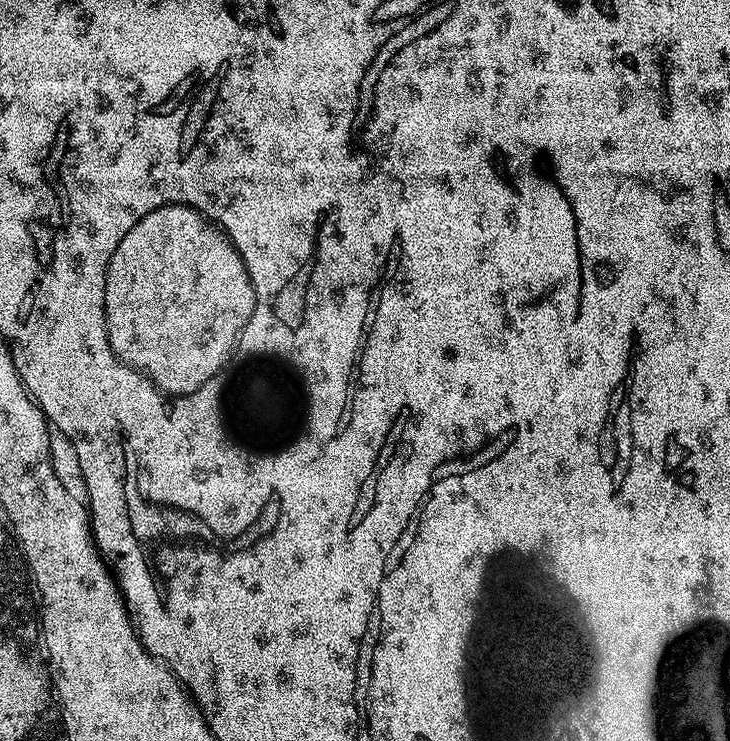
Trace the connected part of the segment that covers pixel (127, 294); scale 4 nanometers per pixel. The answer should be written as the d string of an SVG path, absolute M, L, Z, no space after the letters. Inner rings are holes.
M164 204L158 210L146 214L146 218L142 218L132 227L130 234L126 234L122 242L118 242L118 250L114 250L110 258L110 266L106 270L104 309L106 310L106 334L112 352L122 363L133 368L135 372L141 372L147 376L159 391L172 398L190 395L194 390L206 386L206 382L213 380L223 368L228 367L228 362L236 351L236 344L240 341L242 330L254 314L255 305L256 291L236 247L211 220L204 219L199 212L185 207L184 204Z

